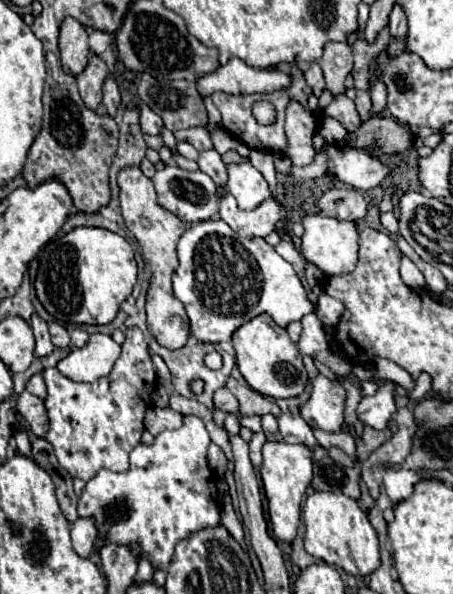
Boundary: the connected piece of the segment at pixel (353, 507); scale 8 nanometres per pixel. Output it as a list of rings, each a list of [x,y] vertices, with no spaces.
[[[321,491],[313,493],[303,507],[305,521],[305,551],[329,565],[341,567],[349,575],[369,575],[379,569],[379,541],[367,515],[359,503],[343,493]]]

